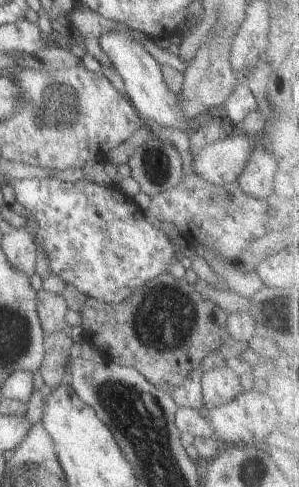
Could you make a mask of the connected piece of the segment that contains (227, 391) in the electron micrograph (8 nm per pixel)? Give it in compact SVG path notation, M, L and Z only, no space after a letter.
M210 366L207 372L201 372L201 396L203 404L223 404L239 395L242 387L238 376L228 367Z

